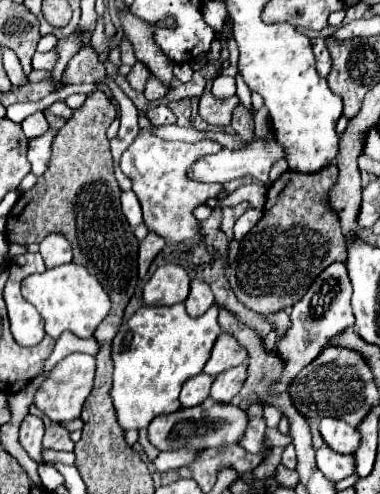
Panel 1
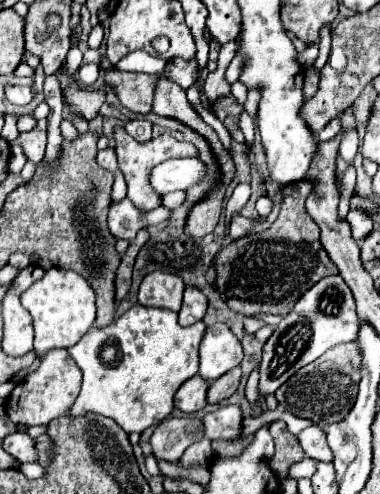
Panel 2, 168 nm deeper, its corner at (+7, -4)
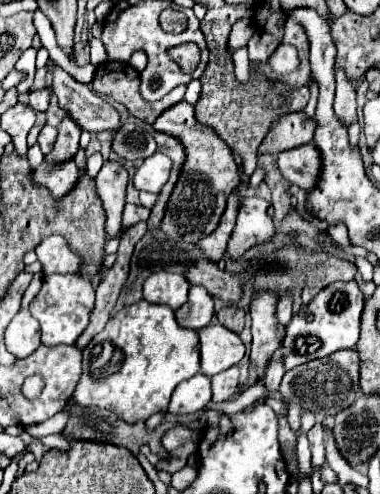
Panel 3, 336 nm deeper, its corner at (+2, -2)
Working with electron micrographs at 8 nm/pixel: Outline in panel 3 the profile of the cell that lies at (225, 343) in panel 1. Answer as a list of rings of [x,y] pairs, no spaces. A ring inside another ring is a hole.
[[[209,324],[197,334],[201,352],[201,372],[205,376],[215,376],[235,366],[245,356],[245,346],[241,338],[221,324]]]

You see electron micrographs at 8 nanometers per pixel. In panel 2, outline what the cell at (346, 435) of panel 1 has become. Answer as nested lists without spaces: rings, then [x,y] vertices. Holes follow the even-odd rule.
[[[318,424],[304,428],[298,434],[298,440],[300,440],[306,456],[320,460],[320,462],[332,462],[332,450],[328,448],[328,440],[324,436],[324,430]]]

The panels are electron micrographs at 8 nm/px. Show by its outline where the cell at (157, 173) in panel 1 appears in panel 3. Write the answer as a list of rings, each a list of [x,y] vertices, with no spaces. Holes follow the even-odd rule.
[[[49,62],[53,70],[53,94],[59,98],[59,106],[69,112],[69,116],[87,132],[117,130],[119,114],[101,96],[97,96],[89,86],[75,82],[67,72]]]

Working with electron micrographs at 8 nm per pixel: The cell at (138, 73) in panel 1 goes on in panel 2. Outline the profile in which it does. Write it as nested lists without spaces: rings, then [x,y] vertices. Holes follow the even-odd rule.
[[[66,72],[62,74],[60,82],[62,82],[66,106],[70,110],[82,114],[86,120],[92,120],[106,100],[106,90],[84,90],[84,88],[76,86],[74,80],[68,80]]]

